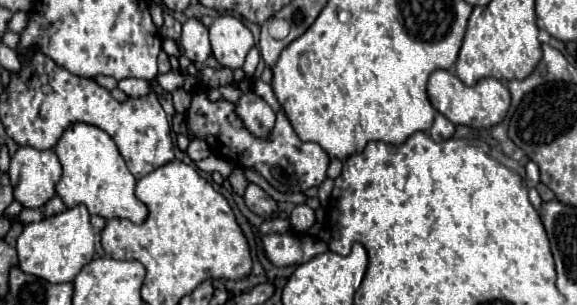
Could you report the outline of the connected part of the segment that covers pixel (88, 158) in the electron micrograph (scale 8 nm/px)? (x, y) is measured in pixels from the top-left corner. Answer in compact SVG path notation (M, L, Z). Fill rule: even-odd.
M74 123L66 129L54 151L64 171L62 179L56 185L56 193L68 209L86 205L90 215L100 215L104 219L124 217L132 223L144 223L144 219L148 217L148 209L134 195L136 179L128 171L116 143L106 131L88 123Z

